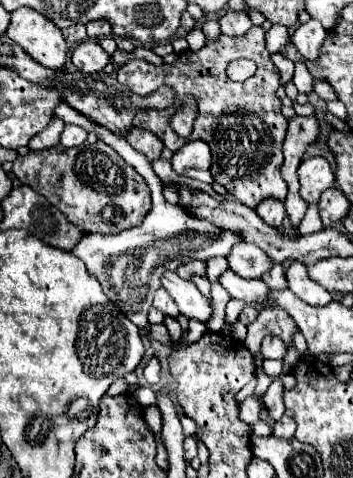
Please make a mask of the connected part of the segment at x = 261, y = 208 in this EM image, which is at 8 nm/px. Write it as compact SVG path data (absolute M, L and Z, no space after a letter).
M263 200L259 206L257 206L257 214L269 224L269 226L273 226L273 228L279 228L281 226L281 222L283 222L283 218L287 216L287 212L285 212L285 204L281 202L281 200Z

